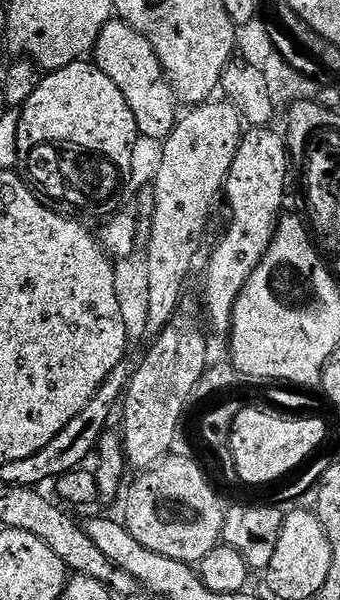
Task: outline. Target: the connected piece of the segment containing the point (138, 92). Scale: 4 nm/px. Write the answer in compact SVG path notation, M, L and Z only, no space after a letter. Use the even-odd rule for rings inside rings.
M114 17L109 20L107 25L103 25L97 38L97 44L93 46L91 59L100 71L107 73L107 77L111 77L111 81L115 81L115 85L119 85L119 93L123 93L123 97L127 97L127 105L131 105L131 113L135 113L138 132L144 138L146 135L149 139L166 140L179 120L179 112L177 113L179 96L174 91L168 75L165 74L151 41L147 41L144 33L137 31L129 23L121 22L120 18Z

